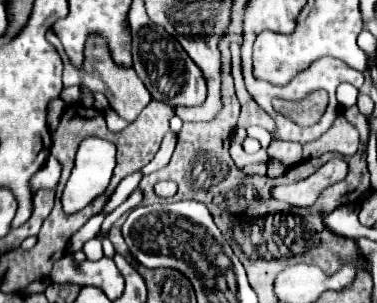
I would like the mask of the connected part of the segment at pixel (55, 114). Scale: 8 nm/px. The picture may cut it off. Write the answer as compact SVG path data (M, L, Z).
M53 98L53 100L47 104L47 124L49 124L49 132L51 132L51 134L57 130L57 124L59 124L59 120L61 120L63 108L65 108L65 104L63 104L63 100L59 100L59 98Z

